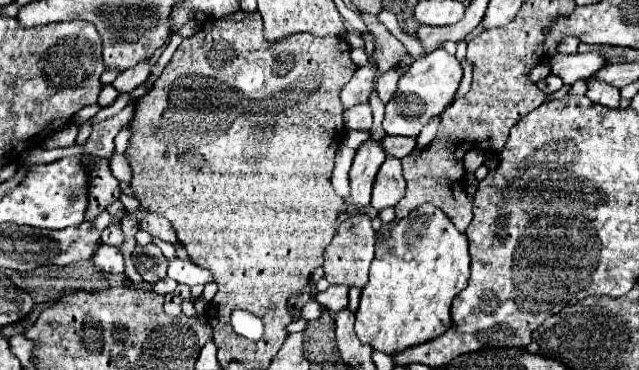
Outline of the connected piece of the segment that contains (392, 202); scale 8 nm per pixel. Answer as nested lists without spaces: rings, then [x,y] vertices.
[[[386,156],[376,174],[372,202],[370,202],[372,208],[380,212],[388,206],[396,206],[396,202],[404,196],[404,190],[406,182],[402,178],[402,160],[396,156]]]

